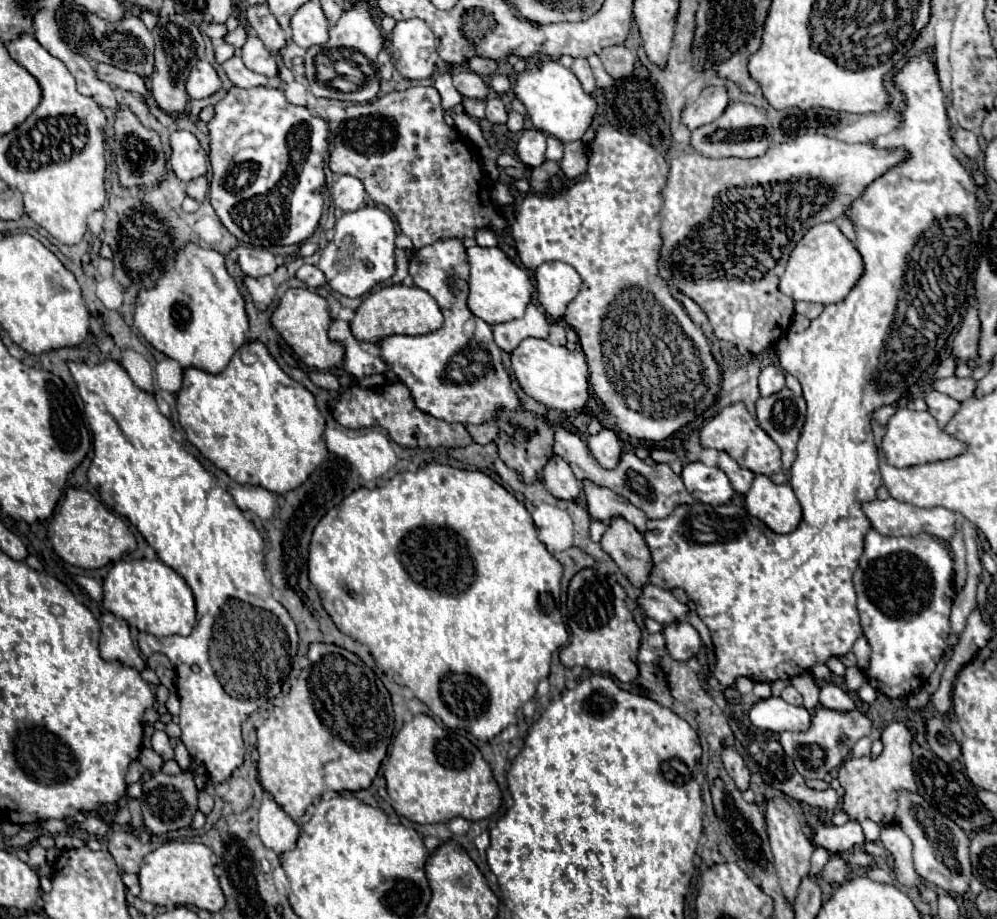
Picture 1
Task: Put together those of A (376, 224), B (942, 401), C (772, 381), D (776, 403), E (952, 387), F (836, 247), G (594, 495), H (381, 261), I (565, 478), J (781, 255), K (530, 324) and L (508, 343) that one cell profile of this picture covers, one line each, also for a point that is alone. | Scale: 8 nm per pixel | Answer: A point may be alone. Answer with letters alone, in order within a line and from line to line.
A H
B
C
D
E
F
G
I
J
K L

